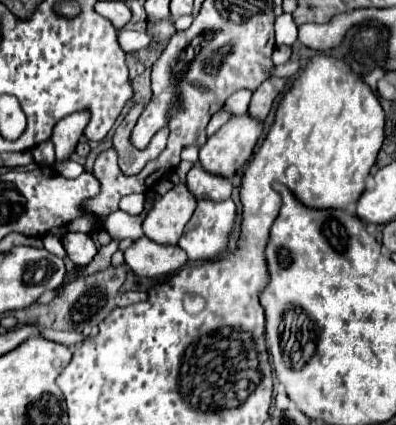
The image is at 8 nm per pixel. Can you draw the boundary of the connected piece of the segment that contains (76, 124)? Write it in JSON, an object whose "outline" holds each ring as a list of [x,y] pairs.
{"outline":[[[72,113],[64,119],[60,119],[52,131],[52,143],[56,145],[56,159],[68,159],[74,151],[78,139],[82,137],[82,131],[86,127],[88,113]]]}

